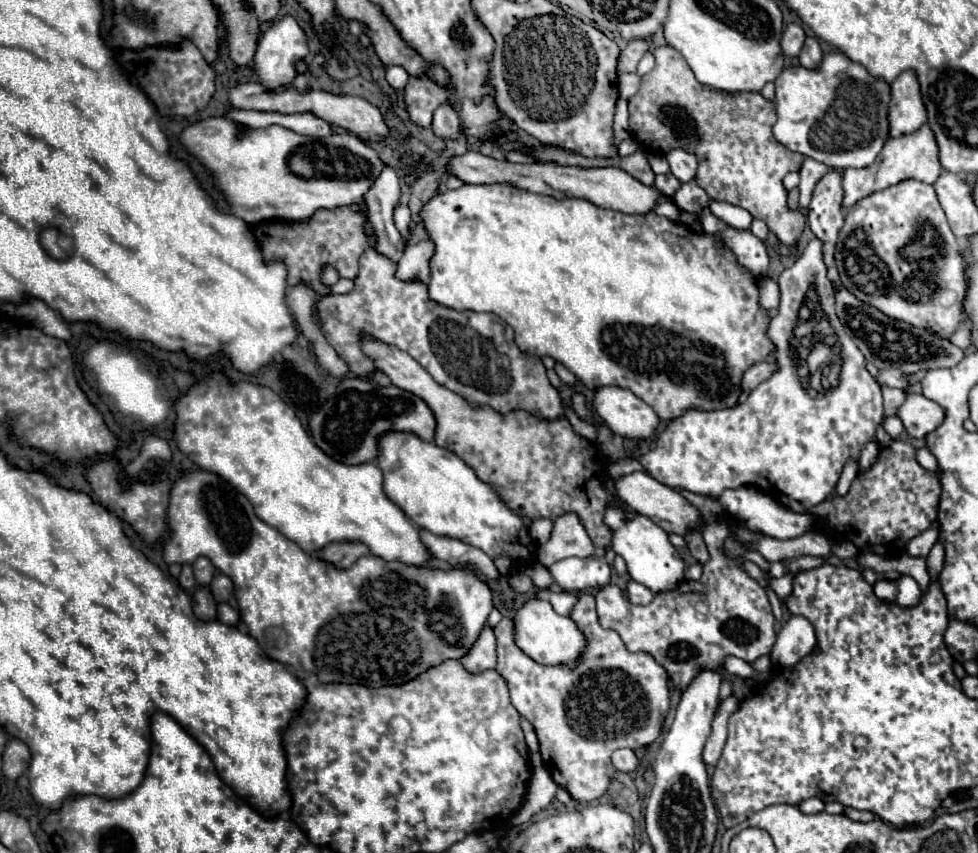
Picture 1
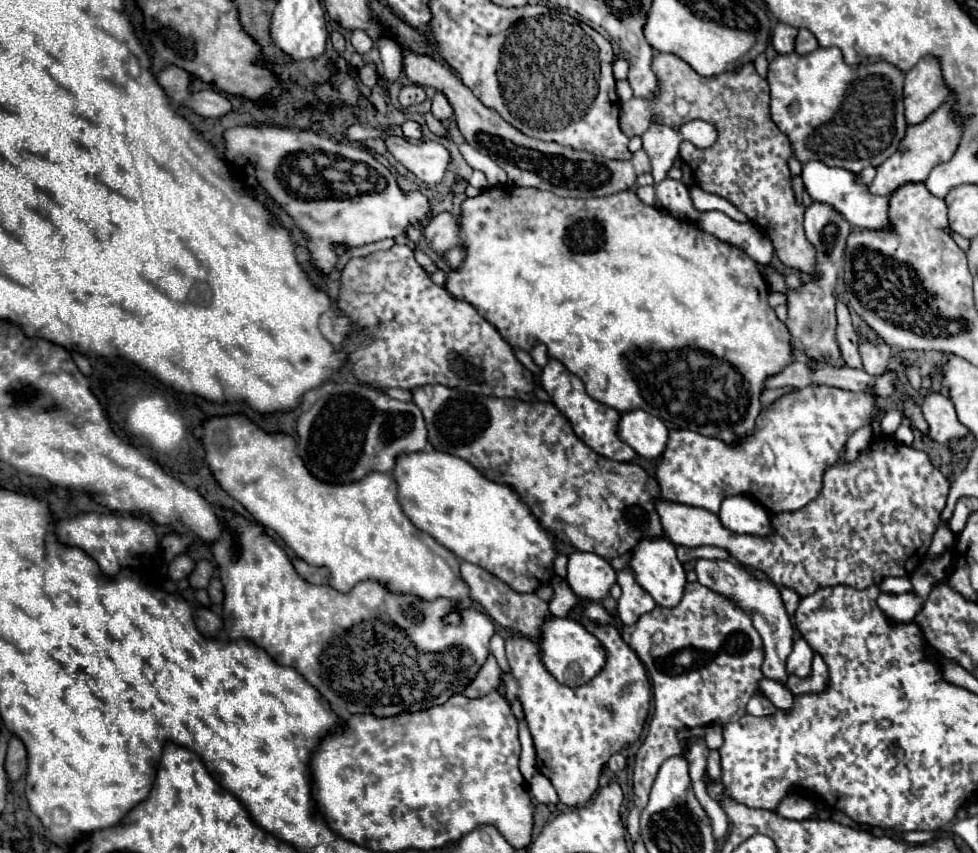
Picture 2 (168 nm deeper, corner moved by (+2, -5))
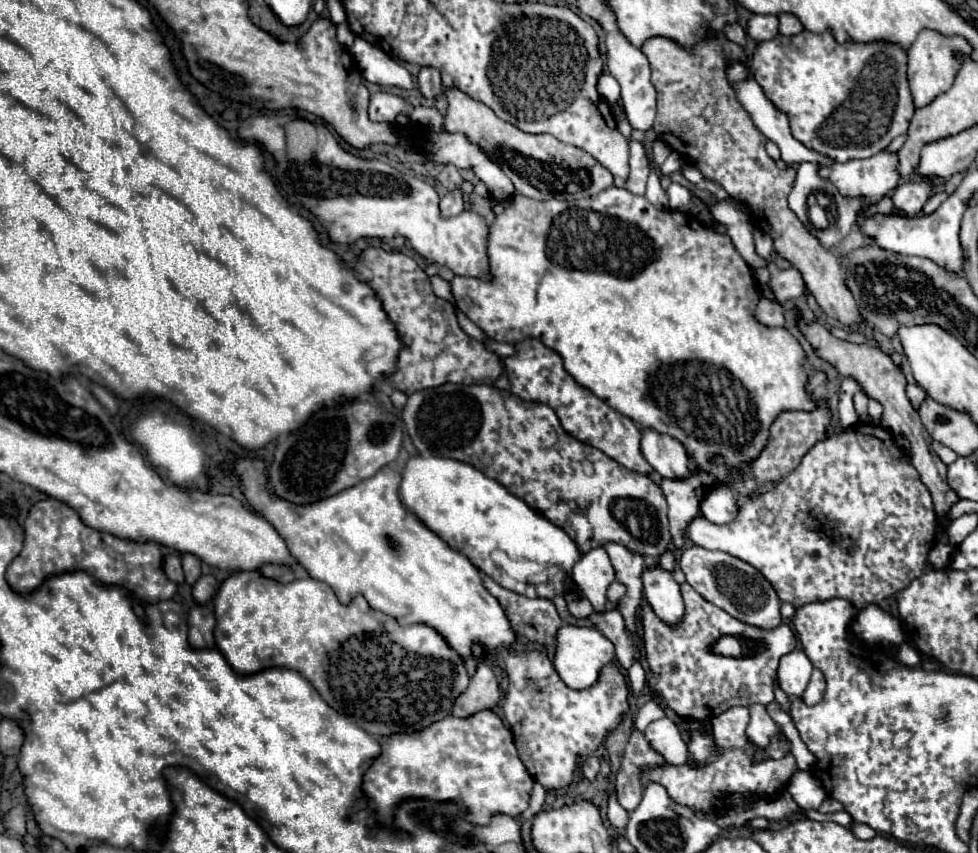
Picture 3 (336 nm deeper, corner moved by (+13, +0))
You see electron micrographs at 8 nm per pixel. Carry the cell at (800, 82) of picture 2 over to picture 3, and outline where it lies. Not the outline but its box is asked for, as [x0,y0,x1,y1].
[750,30,916,162]

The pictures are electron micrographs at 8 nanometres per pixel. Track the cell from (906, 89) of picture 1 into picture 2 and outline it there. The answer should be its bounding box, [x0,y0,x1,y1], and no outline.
[903,59,947,125]

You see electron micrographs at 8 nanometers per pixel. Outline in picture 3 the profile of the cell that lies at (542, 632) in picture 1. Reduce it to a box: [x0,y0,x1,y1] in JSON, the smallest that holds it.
[554,624,616,690]

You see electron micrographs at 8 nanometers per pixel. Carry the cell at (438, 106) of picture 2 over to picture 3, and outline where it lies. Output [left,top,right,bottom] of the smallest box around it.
[418,66,442,98]

